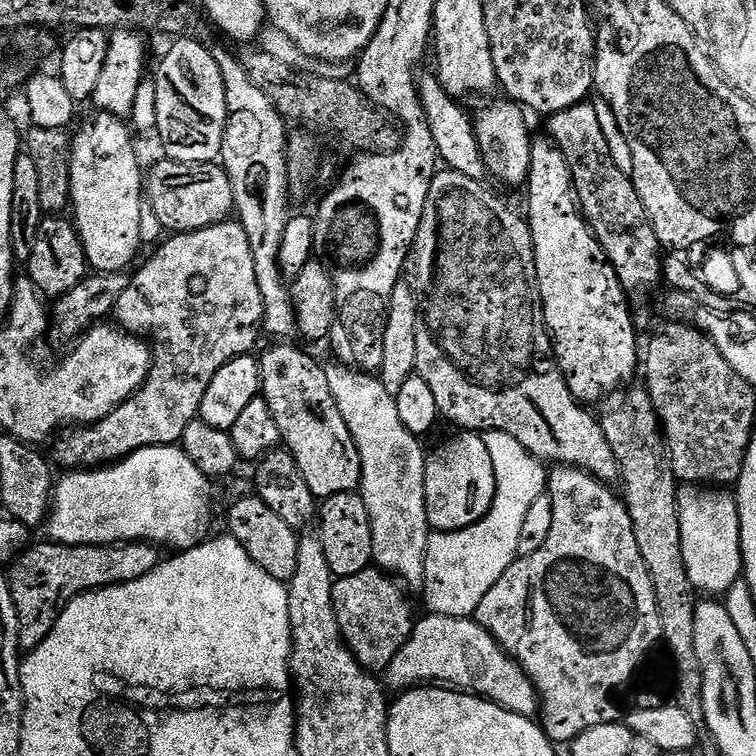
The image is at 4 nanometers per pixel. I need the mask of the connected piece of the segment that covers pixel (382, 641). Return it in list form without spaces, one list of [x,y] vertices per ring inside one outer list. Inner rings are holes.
[[[375,566],[358,574],[339,577],[333,583],[334,614],[338,618],[344,644],[367,672],[387,673],[390,662],[394,662],[394,654],[398,654],[398,650],[402,650],[412,636],[417,617],[412,616],[412,608],[404,601],[400,591],[401,585]]]

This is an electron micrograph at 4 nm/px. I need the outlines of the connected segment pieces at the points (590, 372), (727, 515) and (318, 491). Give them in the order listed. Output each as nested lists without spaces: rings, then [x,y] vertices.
[[[547,134],[537,135],[530,150],[530,170],[526,181],[528,188],[528,212],[526,219],[532,235],[534,250],[534,270],[536,289],[540,295],[540,305],[544,311],[544,325],[548,327],[548,337],[552,339],[552,354],[556,365],[564,375],[570,394],[580,404],[593,406],[604,396],[607,388],[619,389],[627,385],[632,375],[638,372],[638,352],[636,356],[636,335],[638,329],[633,309],[628,309],[629,293],[620,284],[614,266],[608,261],[604,248],[586,223],[580,212],[576,197],[576,187],[570,174],[566,156]]]
[[[681,485],[677,489],[679,533],[682,534],[682,554],[687,574],[695,591],[722,596],[743,575],[741,558],[741,518],[733,493],[724,488],[703,485]]]
[[[276,342],[271,346],[258,356],[260,390],[270,406],[270,414],[274,414],[274,422],[278,422],[283,447],[298,462],[306,486],[317,498],[357,491],[362,478],[358,446],[354,446],[346,418],[342,418],[334,394],[330,394],[325,365],[294,348],[293,343]]]

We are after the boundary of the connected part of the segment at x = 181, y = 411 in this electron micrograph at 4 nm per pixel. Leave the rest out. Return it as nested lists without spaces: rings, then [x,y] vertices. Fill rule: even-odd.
[[[223,220],[197,232],[169,235],[155,249],[157,252],[140,269],[137,267],[131,273],[122,298],[118,298],[114,320],[123,331],[133,336],[152,336],[152,369],[148,371],[144,385],[106,418],[96,424],[73,426],[55,437],[55,463],[60,463],[64,470],[95,470],[111,466],[143,448],[175,445],[183,441],[186,426],[200,415],[206,386],[214,382],[214,374],[218,374],[218,370],[236,356],[247,356],[257,351],[256,343],[262,337],[264,326],[264,311],[258,278],[254,278],[254,254],[250,254],[246,230],[242,230],[239,222]]]

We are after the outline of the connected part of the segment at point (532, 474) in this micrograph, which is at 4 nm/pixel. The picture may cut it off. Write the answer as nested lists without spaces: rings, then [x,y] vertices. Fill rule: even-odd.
[[[501,432],[483,433],[486,450],[490,450],[490,462],[494,462],[494,478],[496,479],[496,493],[490,510],[476,524],[466,526],[457,532],[433,531],[428,537],[426,546],[426,574],[424,575],[424,604],[427,611],[433,616],[463,616],[471,617],[478,610],[478,602],[486,598],[490,586],[506,574],[506,570],[518,559],[518,537],[522,534],[522,521],[526,518],[531,504],[542,495],[545,495],[548,486],[548,472],[545,465],[531,456],[510,434]]]

